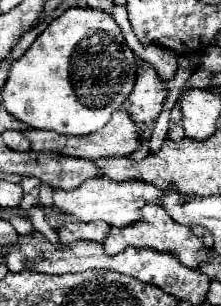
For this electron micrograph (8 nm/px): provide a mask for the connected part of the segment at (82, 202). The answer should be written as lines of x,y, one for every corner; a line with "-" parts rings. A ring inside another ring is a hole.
91,177
83,185
71,191
53,189
53,207
65,211
69,217
77,221
85,221
85,223
105,221
107,225
113,225
113,227
125,227
139,221
141,219
139,209
145,203
157,203
157,199
159,199
159,189
155,185
135,181
135,179
119,183
109,177

